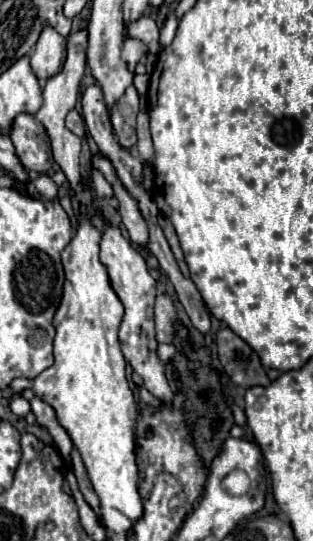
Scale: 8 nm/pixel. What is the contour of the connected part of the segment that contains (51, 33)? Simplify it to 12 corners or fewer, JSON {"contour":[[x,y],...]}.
{"contour":[[44,27],[30,55],[32,73],[46,81],[64,63],[64,37]]}

